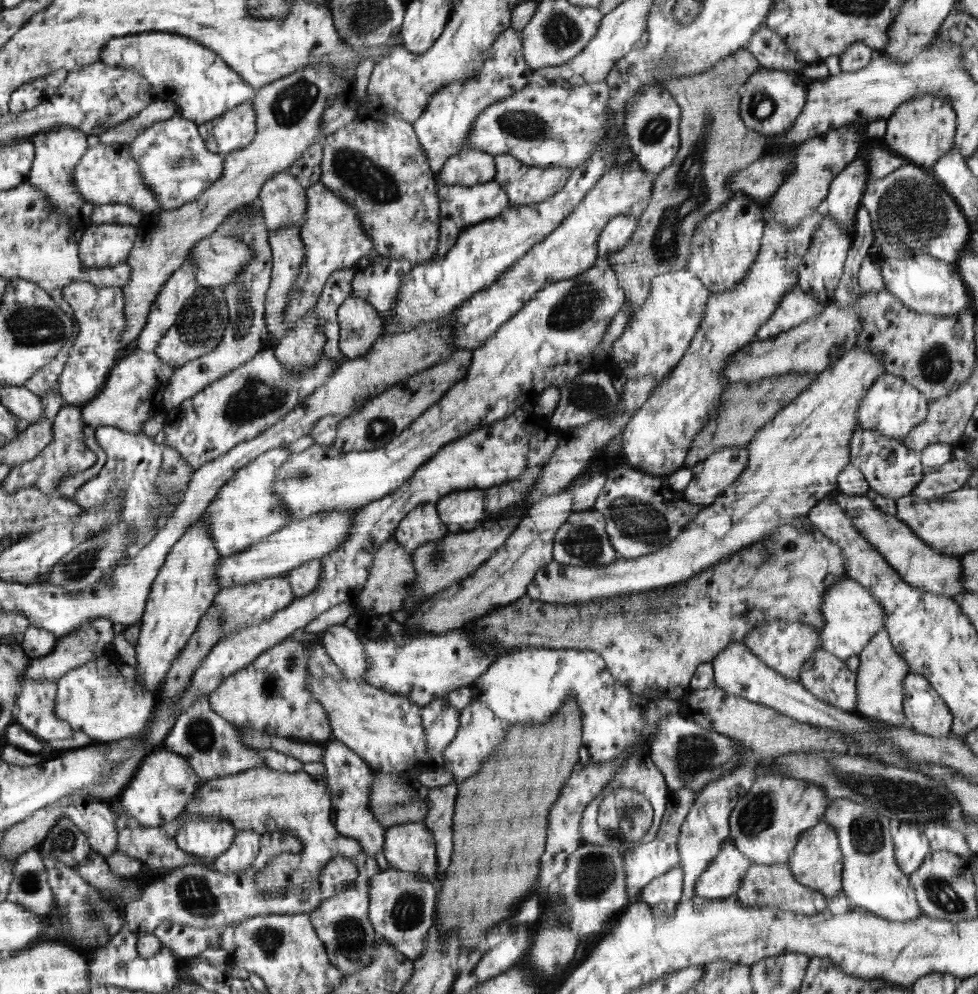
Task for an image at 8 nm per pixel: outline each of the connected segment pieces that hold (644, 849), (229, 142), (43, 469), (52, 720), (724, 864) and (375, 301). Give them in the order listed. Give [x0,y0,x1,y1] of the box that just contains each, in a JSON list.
[[624,788,697,903],[198,101,258,156],[2,405,97,497],[16,680,72,741],[695,839,752,899],[351,249,413,312]]

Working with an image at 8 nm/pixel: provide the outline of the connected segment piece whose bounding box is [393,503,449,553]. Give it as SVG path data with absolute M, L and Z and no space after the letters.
M422 503L399 523L393 537L412 553L420 548L422 543L442 540L448 532L447 525L440 520L438 505Z

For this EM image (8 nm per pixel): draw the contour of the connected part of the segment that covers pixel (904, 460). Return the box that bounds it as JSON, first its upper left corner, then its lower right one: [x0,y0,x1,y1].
[849,424,927,499]

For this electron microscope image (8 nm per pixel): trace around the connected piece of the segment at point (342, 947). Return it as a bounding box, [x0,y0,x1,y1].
[309,850,381,975]

